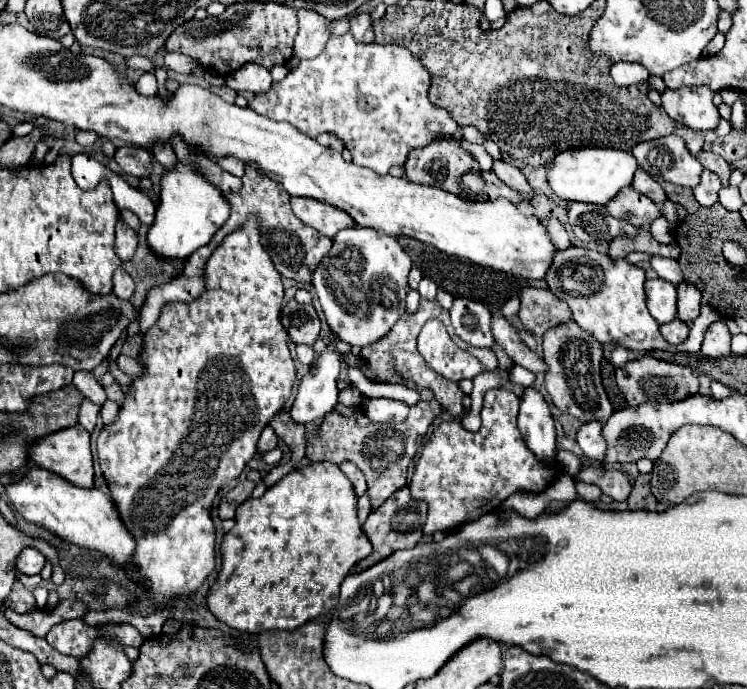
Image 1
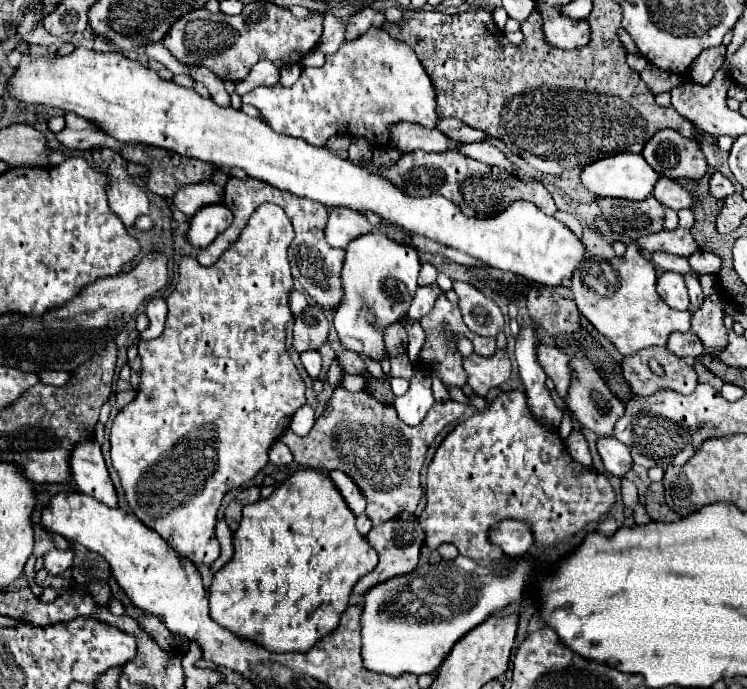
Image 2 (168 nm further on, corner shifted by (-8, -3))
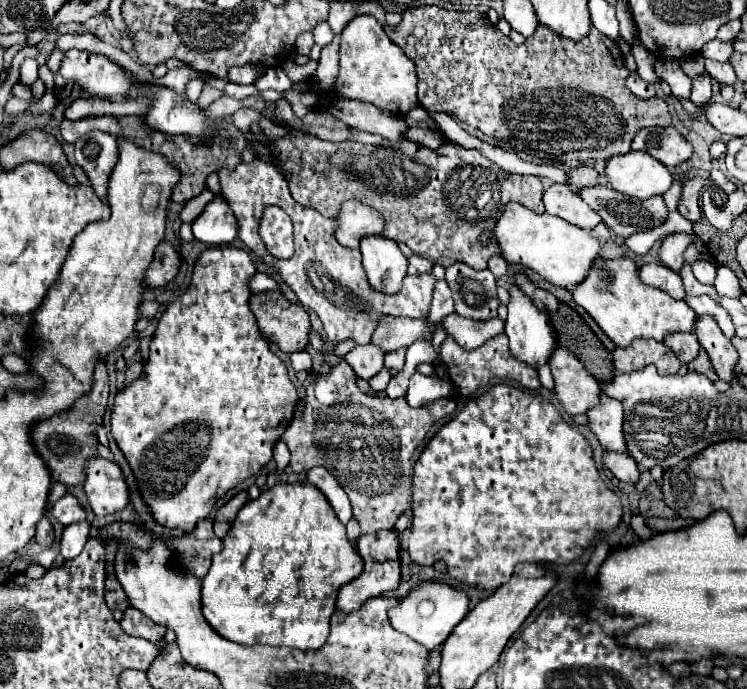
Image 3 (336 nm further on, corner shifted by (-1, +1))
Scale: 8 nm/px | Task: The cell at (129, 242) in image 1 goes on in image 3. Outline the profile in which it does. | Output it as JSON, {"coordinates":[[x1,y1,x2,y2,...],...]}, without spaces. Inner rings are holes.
{"coordinates":[[92,131,92,135,82,135,76,141,76,163,86,171,96,195,104,199,108,195,112,169,118,163,116,137,100,131]]}

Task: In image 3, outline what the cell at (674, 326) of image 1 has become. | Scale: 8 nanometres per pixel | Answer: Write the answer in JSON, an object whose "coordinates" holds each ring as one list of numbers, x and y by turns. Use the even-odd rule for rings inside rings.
{"coordinates":[[672,333,672,335,666,335,664,345,670,347,678,355,678,359,682,363,690,363,700,351,700,345,698,345,698,339,696,339,694,333]]}

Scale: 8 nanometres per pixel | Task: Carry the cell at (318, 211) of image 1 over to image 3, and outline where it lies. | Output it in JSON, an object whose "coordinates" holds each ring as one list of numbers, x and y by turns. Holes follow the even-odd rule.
{"coordinates":[[344,201,336,217,334,237,348,249,358,249,362,235,378,235,382,231,382,219,370,207,358,201]]}

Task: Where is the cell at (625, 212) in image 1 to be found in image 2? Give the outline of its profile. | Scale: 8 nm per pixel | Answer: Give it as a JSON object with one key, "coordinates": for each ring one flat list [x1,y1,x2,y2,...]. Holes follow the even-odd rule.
{"coordinates":[[649,195,645,201,627,199,597,199,603,217,609,221,611,229,627,235,631,239,659,233,663,229,665,207]]}

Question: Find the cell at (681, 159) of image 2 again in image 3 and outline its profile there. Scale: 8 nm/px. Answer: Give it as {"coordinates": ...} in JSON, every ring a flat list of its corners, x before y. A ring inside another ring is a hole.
{"coordinates":[[674,127,640,129,636,133,632,149,652,155,654,159,658,159,668,169,680,167,694,153,694,147]]}

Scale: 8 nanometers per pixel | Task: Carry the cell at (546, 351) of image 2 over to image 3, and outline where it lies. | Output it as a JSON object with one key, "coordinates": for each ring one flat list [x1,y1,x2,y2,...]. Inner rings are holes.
{"coordinates":[[556,347,548,365,554,377,554,395,566,413,586,413,588,407,596,405,600,385,568,349]]}

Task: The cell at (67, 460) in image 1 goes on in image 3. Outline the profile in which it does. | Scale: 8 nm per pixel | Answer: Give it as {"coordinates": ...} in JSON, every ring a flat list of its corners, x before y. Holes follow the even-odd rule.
{"coordinates":[[90,457,84,463,84,491,90,501,92,511,98,517,112,515,126,507,128,503,128,487,124,483,122,471,116,463,104,457]]}

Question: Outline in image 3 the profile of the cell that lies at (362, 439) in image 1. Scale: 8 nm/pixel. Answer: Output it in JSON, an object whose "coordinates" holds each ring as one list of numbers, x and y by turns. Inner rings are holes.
{"coordinates":[[340,363,332,367,332,371,326,375,326,379,336,387,336,399,332,405,324,405,316,395,316,385,310,383,306,387,306,413,298,419,292,419,290,427,284,431,282,441,292,451,292,469,296,473,308,471,316,465,326,467,338,483,344,487,344,491,350,497,354,517,360,521,362,533,376,533,380,529,392,529,396,519,408,509,410,497,412,497,412,455,416,447,426,437,428,429,440,421,446,415,456,413,456,401,454,399,436,399,428,403,426,407,412,409,408,407,406,399,390,399,386,395,364,395,356,381,358,375,352,371,348,363]]}

